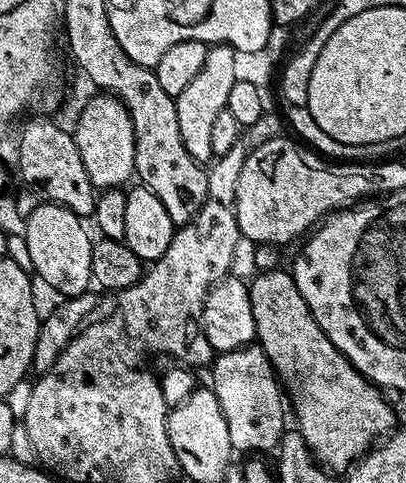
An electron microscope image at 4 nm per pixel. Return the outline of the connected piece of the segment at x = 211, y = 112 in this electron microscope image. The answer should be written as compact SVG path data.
M211 46L204 57L204 66L200 68L200 73L196 73L196 78L184 88L184 93L177 95L174 100L184 149L188 149L195 161L203 165L209 164L215 158L212 153L212 124L216 122L216 116L226 109L228 93L239 78L235 54L233 47Z

